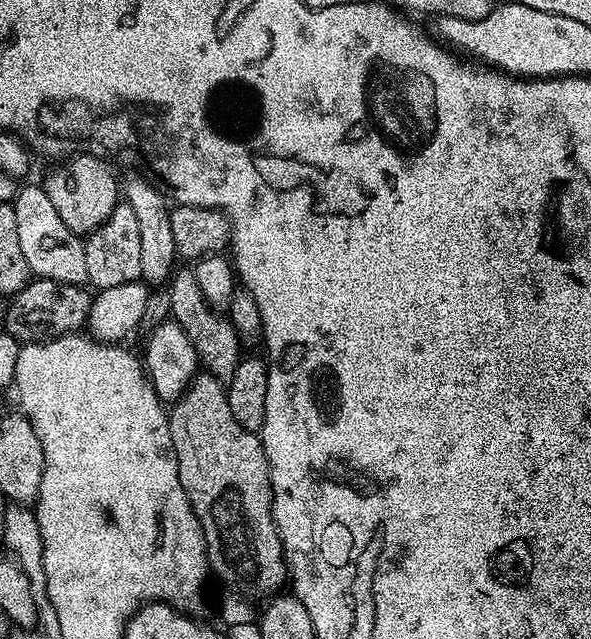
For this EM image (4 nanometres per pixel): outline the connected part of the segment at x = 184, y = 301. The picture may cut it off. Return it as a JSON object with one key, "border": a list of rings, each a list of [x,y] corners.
{"border":[[[177,269],[171,275],[168,290],[172,305],[171,317],[184,329],[186,336],[190,336],[196,354],[200,357],[200,366],[219,382],[227,384],[234,376],[234,368],[238,368],[242,357],[242,343],[231,321],[223,313],[217,312],[206,300],[206,296],[202,296],[195,269]]]}

